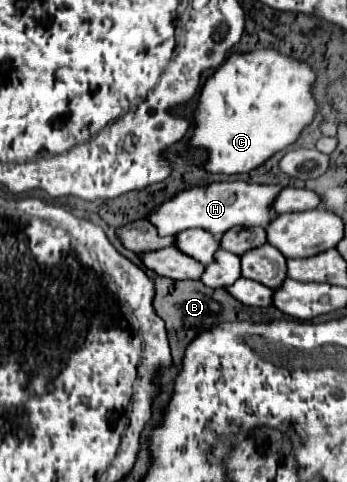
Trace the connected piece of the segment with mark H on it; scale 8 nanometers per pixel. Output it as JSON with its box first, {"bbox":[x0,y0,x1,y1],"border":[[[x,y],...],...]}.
{"bbox":[147,181,281,239],"border":[[[219,181],[205,187],[191,187],[185,191],[179,191],[171,199],[157,205],[147,219],[157,227],[159,235],[177,235],[185,229],[205,229],[215,239],[221,239],[221,235],[229,227],[253,227],[261,225],[265,227],[271,217],[271,203],[279,195],[281,185],[257,185],[257,183],[245,183],[245,181]]]}

